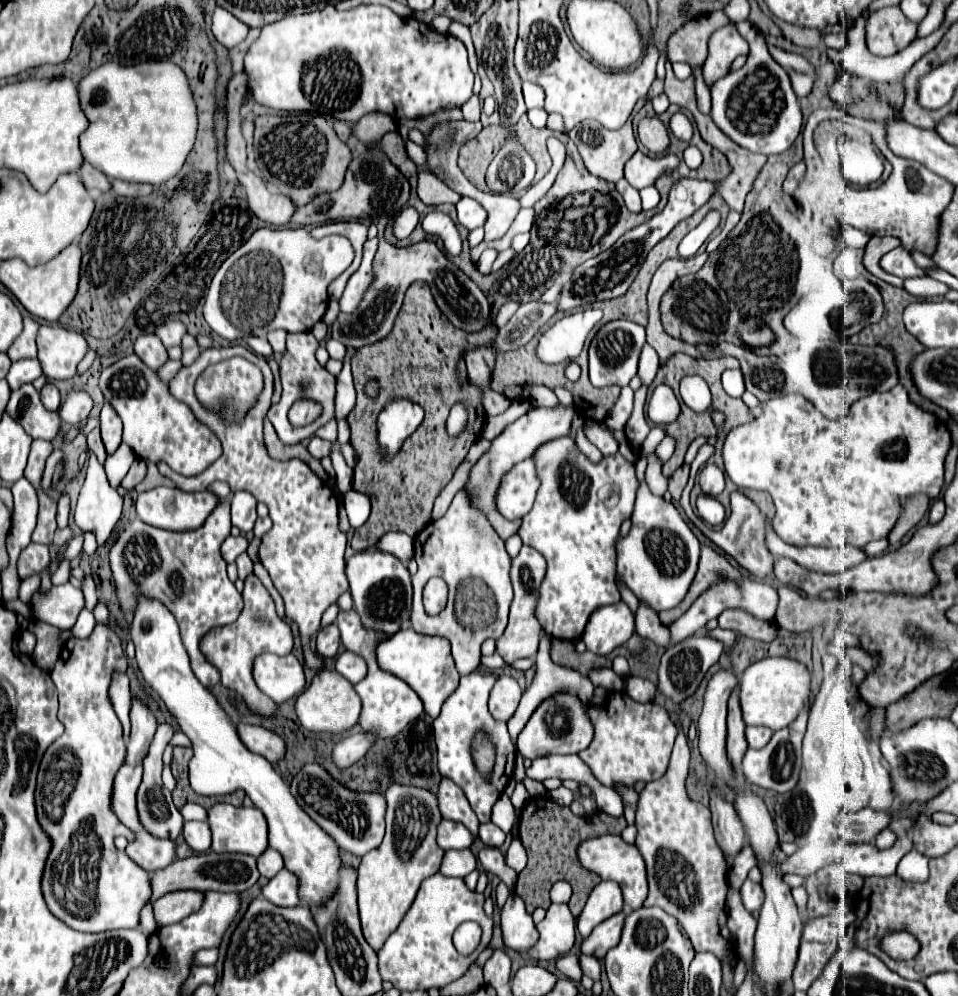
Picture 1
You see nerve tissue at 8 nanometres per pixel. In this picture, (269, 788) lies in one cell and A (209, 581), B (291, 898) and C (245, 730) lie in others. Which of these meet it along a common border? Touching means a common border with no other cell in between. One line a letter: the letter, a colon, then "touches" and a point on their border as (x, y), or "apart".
A: touches (179, 634)
B: touches (297, 881)
C: touches (250, 749)

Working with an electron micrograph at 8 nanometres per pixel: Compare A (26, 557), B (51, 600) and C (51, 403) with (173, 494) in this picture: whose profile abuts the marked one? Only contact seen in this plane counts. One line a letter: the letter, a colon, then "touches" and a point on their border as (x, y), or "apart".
A: apart
B: apart
C: apart

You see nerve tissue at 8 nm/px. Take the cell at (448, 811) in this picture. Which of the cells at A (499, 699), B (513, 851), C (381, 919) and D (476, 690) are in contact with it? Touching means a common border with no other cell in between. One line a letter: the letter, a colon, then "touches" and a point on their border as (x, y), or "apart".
A: apart
B: apart
C: touches (437, 806)
D: touches (464, 795)

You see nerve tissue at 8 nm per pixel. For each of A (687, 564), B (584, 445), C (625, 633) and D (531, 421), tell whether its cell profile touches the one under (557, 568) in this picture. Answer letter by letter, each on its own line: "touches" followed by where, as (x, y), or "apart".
A: touches (615, 559)
B: touches (585, 455)
C: touches (592, 614)
D: touches (547, 441)

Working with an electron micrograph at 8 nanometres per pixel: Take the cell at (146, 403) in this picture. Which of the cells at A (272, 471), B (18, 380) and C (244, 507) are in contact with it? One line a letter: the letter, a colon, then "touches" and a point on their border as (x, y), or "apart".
A: touches (201, 422)
B: apart
C: apart

